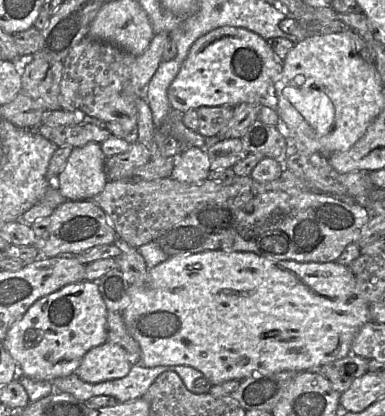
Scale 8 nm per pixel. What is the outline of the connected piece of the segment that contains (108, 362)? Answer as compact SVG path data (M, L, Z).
M107 341L90 349L75 373L87 383L100 383L125 377L131 367L124 349Z

